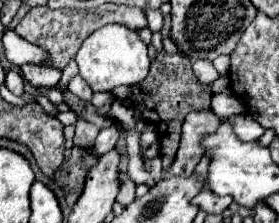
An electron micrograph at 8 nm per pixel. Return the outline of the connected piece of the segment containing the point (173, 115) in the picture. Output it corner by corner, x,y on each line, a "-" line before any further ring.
160,52
160,54
156,54
156,58
150,64
150,74
146,76
146,80
132,86
130,92
132,92
132,96
130,96
132,106
144,104
144,112
140,112
140,118
144,118
148,124
154,124
158,130
162,166
166,168
166,164
170,164
170,160
174,160
174,152
178,150
178,136
180,136
182,120
186,118
188,112
210,108
212,86
198,82
198,78
192,72
192,64
186,56

